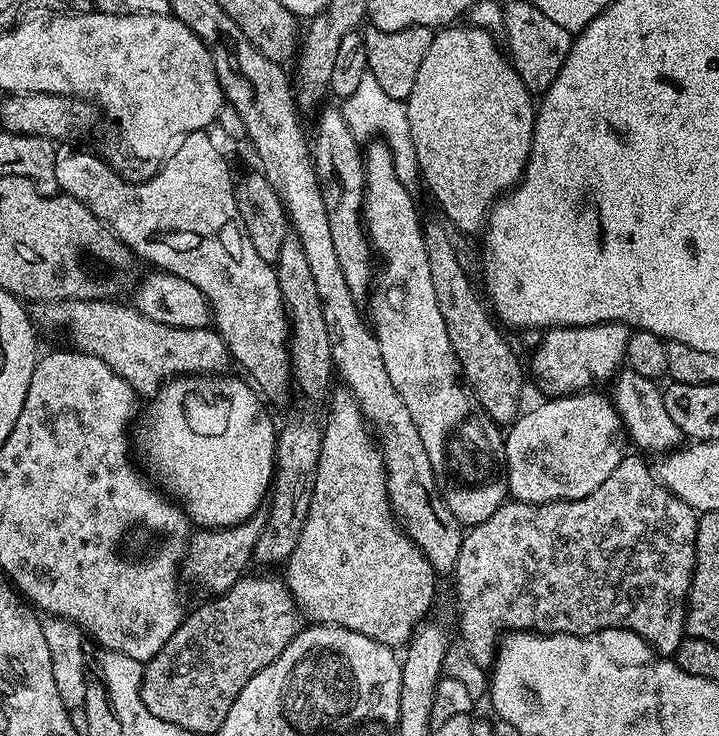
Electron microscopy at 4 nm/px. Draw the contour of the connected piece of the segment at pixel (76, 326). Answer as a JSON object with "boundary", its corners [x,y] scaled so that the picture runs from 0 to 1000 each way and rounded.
{"boundary":[[[64,408],[43,414],[42,428],[57,447],[96,446],[110,477],[131,481],[181,522],[191,539],[210,541],[246,511],[306,508],[320,495],[314,465],[299,444],[249,446],[203,432],[182,412],[161,408]]]}

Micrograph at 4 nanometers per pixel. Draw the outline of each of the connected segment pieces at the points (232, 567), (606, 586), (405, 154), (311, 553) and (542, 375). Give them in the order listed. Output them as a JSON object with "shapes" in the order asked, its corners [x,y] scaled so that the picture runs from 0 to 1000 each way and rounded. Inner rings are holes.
{"shapes":[[[[363,693],[348,705],[318,717],[274,721],[274,728],[271,724],[263,732],[261,749],[256,753],[255,787],[289,804],[284,807],[305,807],[320,802],[320,796],[325,796],[325,791],[335,788],[346,776],[345,765],[349,768],[353,761],[353,742],[371,708],[371,694]]],[[[879,617],[869,618],[868,625],[826,666],[826,671],[815,671],[815,677],[803,679],[777,679],[764,685],[726,685],[722,682],[702,682],[676,709],[658,712],[645,723],[645,735],[637,747],[637,764],[631,773],[634,783],[634,832],[640,836],[638,868],[654,878],[654,889],[659,889],[665,905],[683,909],[684,898],[693,885],[693,871],[702,856],[713,859],[744,859],[758,864],[782,861],[783,864],[826,864],[844,853],[869,853],[894,867],[908,887],[918,894],[939,893],[947,870],[954,860],[951,840],[957,834],[957,803],[962,795],[962,776],[968,762],[968,708],[971,698],[949,677],[939,671],[912,651],[912,643],[896,625]]],[[[510,102],[498,122],[492,122],[492,128],[487,128],[477,137],[476,151],[478,164],[484,167],[497,190],[509,193],[516,188],[527,188],[540,197],[540,202],[545,205],[548,231],[559,249],[573,253],[577,251],[577,245],[586,243],[581,209],[570,188],[567,143],[563,137],[542,133],[542,128],[535,128],[531,117],[526,117],[526,111],[520,111],[520,106]]],[[[473,524],[465,533],[445,590],[442,644],[431,671],[431,698],[426,698],[426,715],[420,715],[414,742],[409,742],[398,762],[398,792],[424,844],[469,848],[551,883],[566,876],[581,849],[594,838],[590,836],[599,829],[606,813],[609,780],[552,711],[545,683],[540,681],[534,618],[498,546],[483,526]]],[[[822,440],[803,446],[765,446],[755,452],[740,484],[737,505],[747,511],[768,535],[811,533],[833,516],[850,518],[869,499],[871,465],[876,447],[871,440]]]]}

